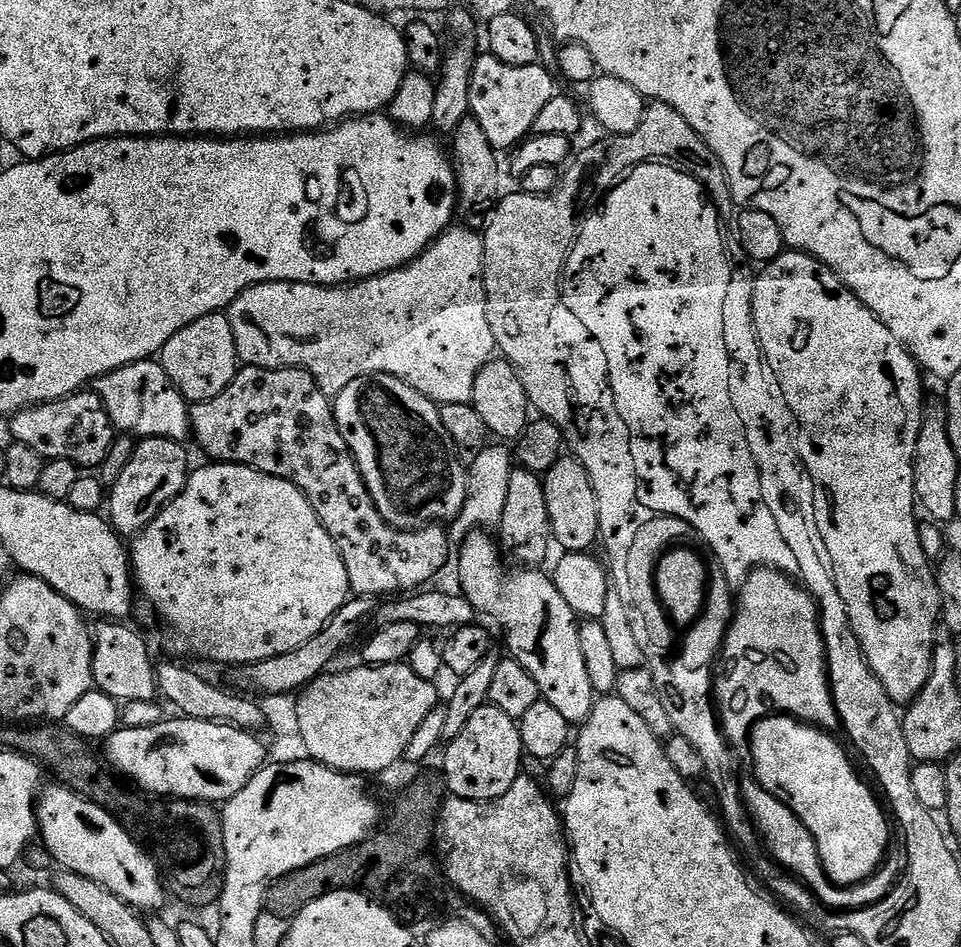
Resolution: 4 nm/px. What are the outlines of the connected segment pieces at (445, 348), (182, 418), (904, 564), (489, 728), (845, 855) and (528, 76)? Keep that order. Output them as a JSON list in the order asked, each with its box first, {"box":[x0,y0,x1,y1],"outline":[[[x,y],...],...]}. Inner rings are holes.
[{"box":[226,226,497,404],"outline":[[[450,226],[442,233],[437,240],[432,242],[427,250],[422,253],[419,258],[412,260],[404,268],[399,268],[393,272],[387,272],[381,276],[371,276],[369,280],[361,280],[351,286],[337,286],[335,288],[323,288],[321,284],[303,284],[302,282],[266,282],[265,284],[255,284],[253,288],[246,289],[241,296],[229,304],[226,309],[226,315],[230,326],[234,330],[234,342],[236,343],[236,355],[239,363],[244,366],[254,368],[301,368],[306,370],[314,378],[314,382],[318,382],[318,386],[323,390],[328,397],[334,398],[342,390],[346,390],[346,386],[350,386],[350,382],[354,382],[354,378],[362,378],[363,376],[373,376],[374,374],[390,374],[394,378],[398,378],[402,382],[406,382],[406,386],[410,386],[414,390],[418,390],[418,394],[422,394],[428,400],[433,400],[435,404],[471,404],[472,395],[474,394],[474,378],[478,378],[478,374],[482,370],[482,366],[486,366],[497,355],[496,339],[494,338],[494,330],[490,330],[490,318],[486,310],[486,290],[484,289],[484,238],[477,229],[467,226]]]},{"box":[94,359,192,442],"outline":[[[155,359],[139,360],[98,377],[94,390],[106,406],[106,414],[110,414],[117,433],[133,438],[153,436],[181,442],[189,439],[192,431],[189,401],[172,385],[166,370]]]},{"box":[751,250,941,706],"outline":[[[785,250],[775,260],[765,263],[763,268],[764,273],[757,278],[756,284],[751,285],[752,317],[756,323],[756,336],[760,339],[762,359],[774,377],[775,387],[784,403],[788,405],[788,411],[794,421],[796,450],[800,453],[800,463],[804,466],[816,498],[816,521],[822,548],[826,553],[832,576],[836,580],[838,594],[842,594],[842,602],[846,602],[850,626],[862,646],[870,670],[874,670],[878,682],[882,682],[893,704],[907,706],[914,698],[918,698],[922,686],[926,686],[926,678],[930,678],[932,646],[936,643],[936,630],[941,623],[940,591],[936,585],[936,574],[928,555],[922,550],[916,525],[918,501],[914,490],[914,450],[918,450],[918,434],[922,430],[926,415],[925,377],[920,365],[906,350],[906,346],[902,346],[902,342],[898,342],[898,338],[894,338],[894,334],[886,330],[884,323],[840,281],[834,270],[827,268],[816,257],[808,255],[807,252]]]},{"box":[442,706,526,802],"outline":[[[491,706],[474,713],[470,722],[462,726],[462,734],[447,741],[443,752],[442,775],[447,791],[463,800],[481,802],[502,798],[522,774],[520,763],[526,760],[519,723],[512,720],[510,714],[502,714],[502,710]]]},{"box":[750,714,890,886],"outline":[[[783,714],[765,716],[763,720],[759,720],[756,725],[752,727],[750,733],[750,745],[752,744],[752,766],[750,766],[750,768],[751,771],[755,773],[757,782],[765,788],[766,791],[769,791],[770,794],[780,799],[785,806],[789,807],[798,819],[800,819],[806,826],[806,830],[810,830],[810,834],[813,835],[813,838],[817,842],[817,852],[820,855],[822,864],[824,865],[825,874],[829,876],[835,884],[841,886],[853,886],[860,885],[865,880],[870,879],[875,875],[877,869],[884,863],[885,856],[888,855],[888,847],[890,843],[890,829],[888,830],[889,817],[886,815],[886,812],[886,817],[884,817],[884,812],[880,809],[880,804],[876,801],[875,794],[872,793],[862,781],[860,781],[859,774],[852,769],[852,764],[848,761],[848,756],[844,753],[843,746],[840,745],[836,739],[837,737],[833,735],[833,733],[825,732],[822,728],[815,728],[813,724],[803,723],[790,716]]]},{"box":[468,55,558,150],"outline":[[[477,55],[474,70],[470,74],[470,106],[468,110],[470,115],[477,120],[478,125],[482,126],[482,131],[486,134],[486,139],[492,148],[512,150],[528,139],[534,122],[538,118],[538,113],[546,106],[546,102],[550,102],[550,98],[557,95],[558,92],[558,88],[556,88],[557,77],[555,75],[552,77],[547,71],[551,72],[540,62],[530,66],[510,66],[506,62],[502,62],[497,56]]]}]

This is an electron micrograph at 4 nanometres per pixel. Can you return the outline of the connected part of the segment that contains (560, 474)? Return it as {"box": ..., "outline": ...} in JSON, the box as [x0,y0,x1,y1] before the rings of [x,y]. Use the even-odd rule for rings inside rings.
{"box":[543,458,600,553],"outline":[[[561,458],[549,472],[543,473],[546,510],[550,510],[552,538],[564,547],[565,553],[588,552],[592,543],[600,540],[598,498],[590,482],[590,474],[575,458]]]}

